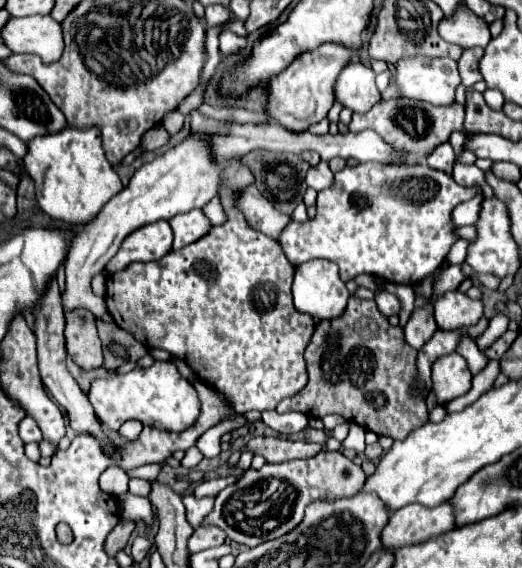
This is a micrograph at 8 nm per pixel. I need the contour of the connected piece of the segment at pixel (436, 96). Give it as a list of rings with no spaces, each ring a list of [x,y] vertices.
[[[410,57],[396,63],[396,81],[402,97],[432,105],[452,105],[460,81],[458,65],[450,57]]]

